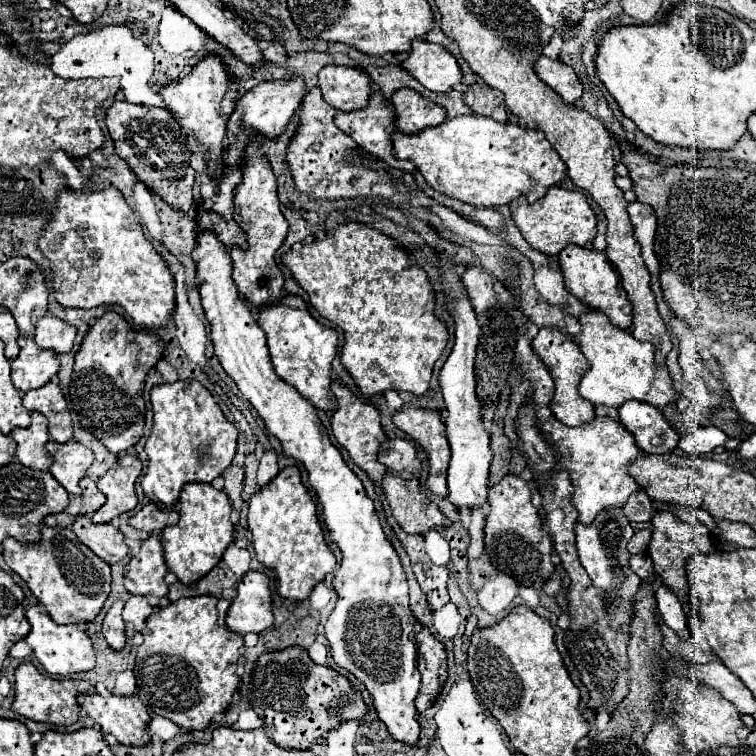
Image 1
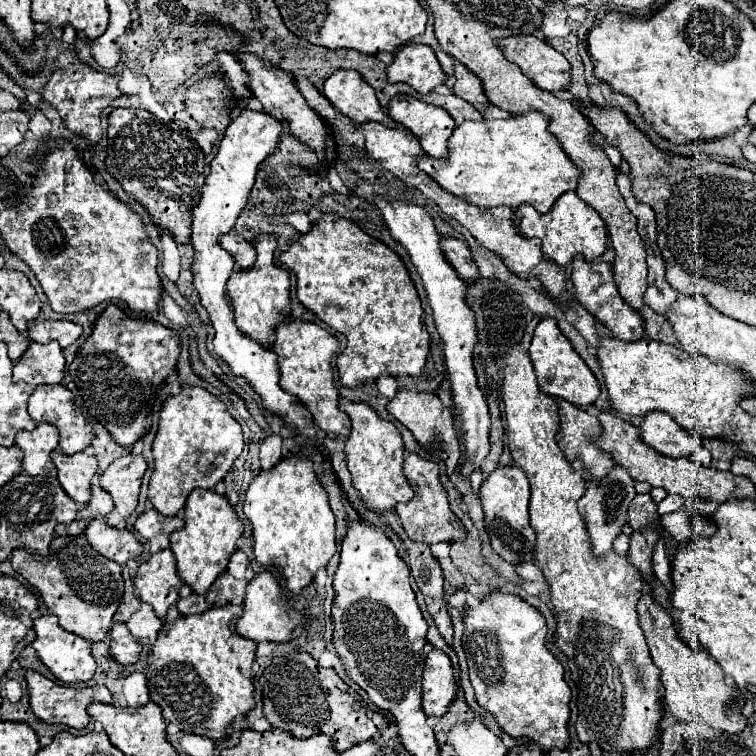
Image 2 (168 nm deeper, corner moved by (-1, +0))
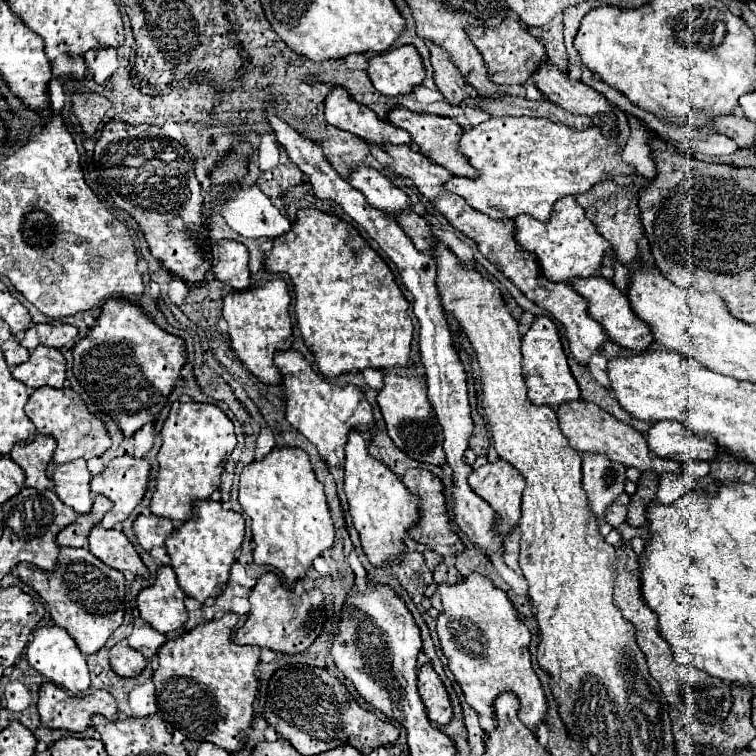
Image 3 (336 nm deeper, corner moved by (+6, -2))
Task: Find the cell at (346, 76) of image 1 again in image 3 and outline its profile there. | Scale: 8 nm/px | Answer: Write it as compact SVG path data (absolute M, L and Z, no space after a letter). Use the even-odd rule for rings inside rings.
M340 86L332 88L326 98L326 122L376 146L412 146L412 138L406 130L400 130L390 122L382 122L370 108L354 102Z

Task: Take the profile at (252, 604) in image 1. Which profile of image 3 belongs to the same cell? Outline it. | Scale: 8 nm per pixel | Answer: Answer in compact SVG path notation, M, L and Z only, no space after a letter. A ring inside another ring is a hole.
M272 572L258 578L258 584L250 592L252 610L246 624L236 632L234 642L250 644L260 648L270 648L282 654L302 654L320 634L324 626L324 594L312 590L297 597L292 590L284 588L280 578Z

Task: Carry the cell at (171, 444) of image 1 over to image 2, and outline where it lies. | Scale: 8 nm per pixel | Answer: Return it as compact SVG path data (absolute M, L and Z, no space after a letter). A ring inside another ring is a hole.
M185 386L179 394L169 396L161 406L159 430L153 440L155 466L153 466L153 474L149 480L149 500L151 500L153 508L165 516L179 514L179 510L183 508L185 498L191 494L191 490L213 488L229 472L233 460L241 454L241 450L243 450L241 426L227 412L227 406L219 398L215 398L205 388L199 388L199 386Z

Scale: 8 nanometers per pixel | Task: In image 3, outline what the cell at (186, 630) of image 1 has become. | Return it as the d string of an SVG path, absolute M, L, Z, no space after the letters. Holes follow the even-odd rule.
M230 612L224 614L220 620L212 620L196 626L194 630L186 632L178 640L166 642L158 652L158 670L152 676L162 720L172 730L180 730L188 740L212 742L228 752L238 752L244 748L244 732L250 728L254 720L254 702L260 690L258 678L254 674L260 662L260 648L238 646L234 642L234 632L238 630L240 620L244 622L244 616Z

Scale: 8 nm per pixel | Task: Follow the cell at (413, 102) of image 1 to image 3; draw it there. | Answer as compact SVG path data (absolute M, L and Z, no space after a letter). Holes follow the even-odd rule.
M394 108L394 110L390 112L388 120L390 120L394 126L406 130L406 132L412 136L414 144L418 144L420 152L422 152L430 162L448 168L454 176L472 178L474 174L478 174L478 172L470 166L470 162L466 162L466 158L462 158L462 152L458 150L458 140L460 140L460 136L462 136L464 130L462 130L462 126L460 126L458 122L454 122L452 118L434 116L434 114L418 114L418 112L412 112L412 110L408 110L408 108Z

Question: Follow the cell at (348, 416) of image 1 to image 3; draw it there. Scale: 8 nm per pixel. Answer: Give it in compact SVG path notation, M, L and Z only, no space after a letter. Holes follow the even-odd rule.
M350 432L346 444L346 462L344 462L344 492L350 504L350 516L354 528L360 534L362 550L368 556L372 566L390 564L400 560L404 552L404 536L418 522L418 498L414 498L402 480L382 462L374 460L368 454L366 440L360 432Z

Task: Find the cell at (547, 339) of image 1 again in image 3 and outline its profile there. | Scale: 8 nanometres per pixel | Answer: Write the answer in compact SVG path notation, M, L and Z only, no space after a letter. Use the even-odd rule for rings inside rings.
M538 316L530 330L522 336L522 372L528 386L528 400L534 404L558 406L580 398L580 388L570 374L570 366L558 336L558 328L548 316Z

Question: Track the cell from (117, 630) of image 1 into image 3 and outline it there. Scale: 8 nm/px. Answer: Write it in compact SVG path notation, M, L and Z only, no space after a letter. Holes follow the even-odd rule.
M122 640L110 650L110 664L112 664L112 670L118 676L136 678L136 676L142 674L142 670L146 668L148 660L144 658L144 654L140 654L134 648L130 648L126 640Z

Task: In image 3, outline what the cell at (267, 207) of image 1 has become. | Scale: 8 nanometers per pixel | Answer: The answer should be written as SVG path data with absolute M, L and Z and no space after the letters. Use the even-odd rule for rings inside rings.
M282 278L250 286L248 290L232 290L224 296L222 318L228 324L230 348L242 364L264 384L280 384L280 370L274 364L274 354L284 352L294 342L292 318L288 314L290 294Z

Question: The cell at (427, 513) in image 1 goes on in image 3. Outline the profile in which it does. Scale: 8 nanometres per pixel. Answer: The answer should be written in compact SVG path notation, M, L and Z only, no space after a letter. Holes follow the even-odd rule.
M412 468L404 474L402 478L404 486L416 494L420 498L420 522L408 532L410 538L414 538L420 544L426 544L428 548L432 548L434 552L438 552L440 556L456 556L464 550L464 544L460 540L460 536L450 528L450 518L448 518L448 510L446 510L446 500L444 500L444 484L440 482L440 478L436 478L434 474L430 474L428 470L420 470L420 468Z

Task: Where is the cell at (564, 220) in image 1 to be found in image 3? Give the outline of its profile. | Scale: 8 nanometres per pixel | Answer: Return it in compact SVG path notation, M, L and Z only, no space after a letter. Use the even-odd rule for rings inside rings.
M566 196L556 204L556 212L546 224L526 214L518 216L514 222L518 244L526 252L536 254L542 276L552 282L570 282L574 278L594 276L602 266L604 252L610 248L610 244L598 234L596 226L586 218L582 206L572 196Z

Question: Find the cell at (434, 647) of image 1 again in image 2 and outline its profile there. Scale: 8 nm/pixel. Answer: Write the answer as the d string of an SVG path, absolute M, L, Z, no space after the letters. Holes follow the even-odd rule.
M433 648L427 654L423 670L423 712L427 716L443 716L455 700L457 684L453 666L443 650Z

